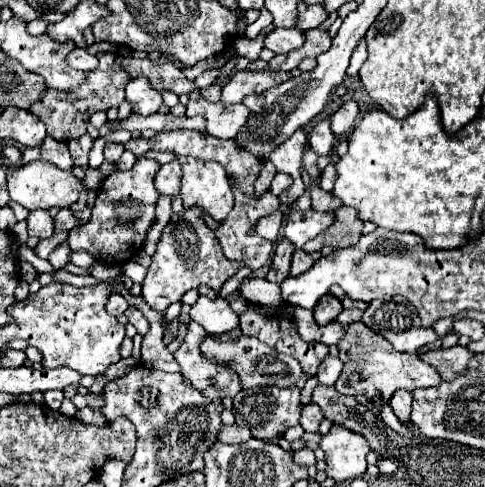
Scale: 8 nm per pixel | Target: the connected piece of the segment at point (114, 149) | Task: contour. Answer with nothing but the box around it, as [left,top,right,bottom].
[104,142,124,164]

